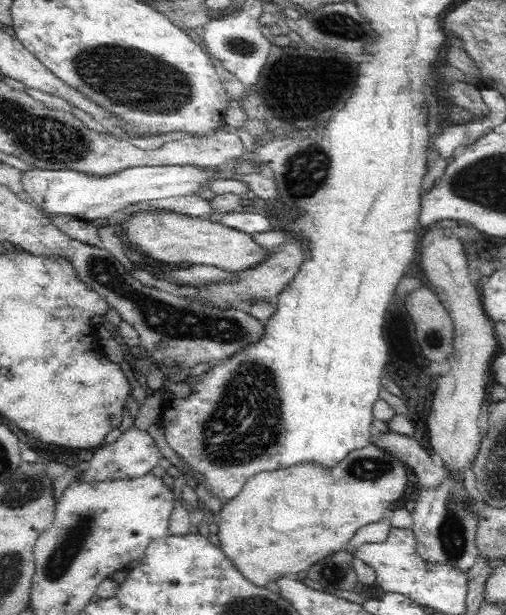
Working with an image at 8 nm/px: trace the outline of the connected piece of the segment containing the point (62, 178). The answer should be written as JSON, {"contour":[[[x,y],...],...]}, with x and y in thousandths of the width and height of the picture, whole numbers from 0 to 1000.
{"contour":[[[375,270],[257,272],[206,286],[134,275],[73,275],[47,283],[47,304],[69,333],[85,341],[192,361],[217,358],[237,337],[261,330],[381,317],[397,306],[401,291],[421,291],[421,281]]]}

